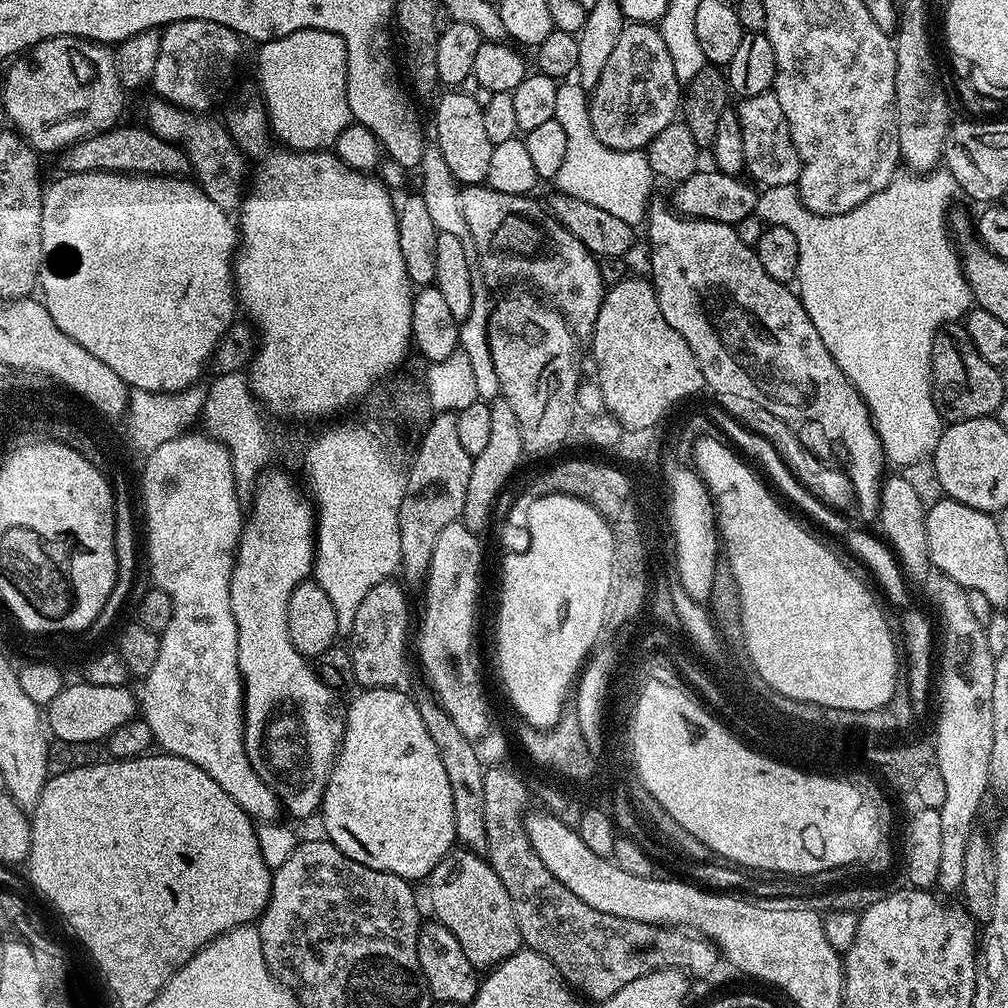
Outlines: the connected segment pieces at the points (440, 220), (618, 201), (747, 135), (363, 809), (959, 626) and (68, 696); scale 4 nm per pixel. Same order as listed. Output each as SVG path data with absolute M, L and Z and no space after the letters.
M434 142L425 143L420 174L423 176L420 195L426 202L427 211L431 215L434 226L439 233L453 234L454 238L458 238L462 242L466 262L469 263L472 301L470 302L470 314L466 314L466 318L459 321L459 351L464 352L470 362L470 374L474 374L474 390L477 397L485 402L491 402L500 396L498 374L494 370L494 358L490 355L490 342L488 341L494 296L488 293L490 285L481 274L481 264L478 262L478 246L475 245L470 226L467 225L466 218L463 217L458 182L453 178L449 166L446 165L446 160L442 157L441 148Z
M572 82L558 83L558 99L554 105L555 120L566 133L566 158L554 181L559 191L570 194L570 198L582 198L609 214L622 218L622 222L633 226L643 225L650 207L648 195L652 192L654 177L647 155L643 151L623 152L602 146L590 126L588 101L585 93Z
M775 91L746 96L739 103L740 105L735 105L734 111L742 126L744 167L747 175L752 175L751 179L764 188L796 184L800 178L798 150L790 138L790 126L786 122L786 114L782 114L782 106Z
M365 688L349 703L344 718L344 740L340 743L340 752L336 755L336 764L330 774L330 782L326 786L326 794L322 805L322 817L324 816L323 835L332 841L342 854L354 858L354 862L362 862L362 866L370 866L374 870L389 872L400 876L409 882L423 881L438 866L442 857L453 851L456 844L456 831L454 830L454 798L450 794L450 781L446 778L446 769L442 767L442 758L438 758L438 746L434 746L434 738L426 730L426 722L422 722L420 705L414 699L411 700L406 693L395 688Z
M935 570L929 571L926 577L926 585L927 584L928 592L932 595L932 600L936 603L937 610L940 611L940 626L938 622L938 678L940 674L940 713L936 716L934 768L940 772L943 779L943 785L946 786L946 798L943 799L942 804L938 809L940 817L942 818L942 858L938 862L938 874L936 875L935 887L939 889L941 893L952 891L955 893L962 886L964 863L966 862L966 842L974 830L972 819L975 818L976 811L979 810L980 803L984 800L984 795L989 795L990 792L990 785L988 783L988 775L990 774L990 745L991 739L994 738L994 717L990 710L990 701L992 701L994 691L994 662L996 661L996 657L993 656L992 651L990 650L990 642L986 642L986 634L984 633L985 624L978 622L978 618L974 618L974 614L970 610L968 589L958 586L958 582L954 582L954 578L950 578L946 574L942 574L941 572Z
M87 682L79 683L65 683L58 696L46 706L46 727L55 739L57 736L68 744L92 744L95 740L104 742L107 741L109 734L118 730L118 726L137 719L138 696L133 689L131 692L131 687L119 688L118 686L94 686Z

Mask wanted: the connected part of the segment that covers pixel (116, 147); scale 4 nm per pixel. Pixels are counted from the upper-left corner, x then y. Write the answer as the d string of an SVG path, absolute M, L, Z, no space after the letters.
M117 126L111 128L108 132L99 132L96 136L88 136L84 140L80 140L77 144L63 149L59 153L58 159L64 167L65 173L69 172L126 172L138 176L178 176L187 177L193 171L192 163L188 160L188 156L176 144L166 142L162 138L155 136L147 126L140 128L123 128Z

